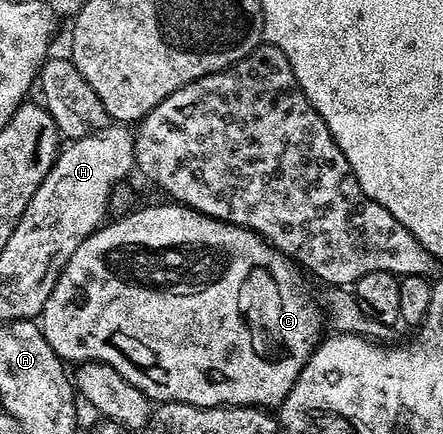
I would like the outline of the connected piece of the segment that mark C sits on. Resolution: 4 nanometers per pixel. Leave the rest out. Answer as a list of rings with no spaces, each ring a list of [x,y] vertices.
[[[166,203],[166,204],[167,204],[167,205],[147,205],[147,206],[145,206],[145,207],[144,207],[144,209],[139,209],[139,210],[137,210],[137,211],[136,211],[136,213],[131,213],[131,212],[128,212],[128,213],[127,213],[127,214],[126,214],[126,215],[123,215],[123,216],[127,216],[127,215],[128,215],[128,217],[123,217],[123,218],[121,218],[121,219],[120,219],[120,221],[115,221],[115,222],[113,222],[113,223],[112,223],[112,225],[110,225],[110,223],[107,223],[107,224],[104,224],[104,225],[103,225],[103,226],[102,226],[102,227],[100,227],[100,228],[98,228],[98,229],[96,229],[96,230],[95,230],[95,232],[94,232],[94,233],[90,233],[90,235],[89,235],[89,236],[88,236],[88,237],[86,237],[86,238],[85,238],[85,239],[84,239],[84,240],[83,240],[83,242],[82,242],[82,243],[80,243],[80,245],[79,245],[79,246],[78,246],[78,247],[77,247],[77,251],[74,251],[74,253],[73,253],[73,255],[72,255],[72,257],[71,257],[71,258],[70,258],[70,259],[69,259],[69,261],[68,261],[68,262],[67,262],[67,263],[65,263],[65,267],[64,267],[64,269],[63,269],[63,270],[62,270],[62,271],[61,271],[61,273],[60,273],[60,277],[59,277],[59,278],[58,278],[58,279],[57,279],[57,281],[56,281],[56,285],[55,285],[55,286],[54,286],[54,287],[53,287],[53,291],[52,291],[52,294],[51,294],[51,295],[49,295],[49,299],[48,299],[48,302],[47,302],[47,303],[45,303],[45,305],[44,305],[44,309],[43,309],[43,311],[42,311],[42,314],[41,314],[41,328],[42,328],[42,331],[43,331],[43,334],[44,334],[44,335],[45,335],[45,339],[46,339],[46,340],[47,340],[47,342],[48,342],[48,343],[49,343],[49,347],[53,347],[53,351],[54,351],[54,352],[55,352],[55,354],[57,354],[57,356],[59,356],[59,358],[60,358],[60,359],[61,359],[61,360],[63,360],[63,361],[64,361],[64,363],[72,363],[72,362],[71,362],[71,361],[75,361],[75,362],[74,362],[74,363],[82,363],[82,362],[84,362],[84,361],[100,361],[100,362],[101,362],[101,363],[105,363],[105,364],[106,364],[106,365],[108,365],[108,366],[109,366],[109,367],[113,367],[113,371],[117,371],[117,375],[121,375],[121,376],[122,376],[122,377],[123,377],[123,378],[124,378],[124,379],[126,379],[126,380],[127,380],[127,381],[128,381],[128,383],[129,383],[129,384],[131,384],[131,385],[132,385],[132,386],[133,386],[133,387],[137,387],[137,388],[138,388],[138,389],[139,389],[139,390],[141,390],[141,392],[143,392],[143,394],[144,394],[144,395],[146,395],[146,396],[147,396],[147,397],[150,397],[150,398],[151,398],[151,400],[152,400],[152,402],[155,402],[155,403],[162,403],[162,402],[165,402],[165,401],[184,401],[184,402],[185,402],[185,403],[189,403],[189,404],[190,404],[190,405],[196,405],[196,406],[197,406],[197,407],[217,407],[217,406],[218,406],[218,405],[254,405],[254,406],[256,406],[256,407],[278,407],[278,406],[280,406],[280,405],[282,405],[282,404],[283,404],[283,401],[284,401],[284,399],[286,399],[286,398],[287,398],[287,396],[288,396],[288,395],[289,395],[289,391],[290,391],[290,390],[291,390],[291,389],[292,389],[292,388],[293,388],[293,386],[294,386],[294,385],[295,385],[295,381],[296,381],[296,380],[297,380],[297,379],[298,379],[298,377],[299,377],[299,376],[300,376],[300,375],[301,375],[301,371],[302,371],[302,370],[303,370],[303,368],[304,368],[304,367],[305,367],[305,363],[306,363],[306,362],[307,362],[307,361],[308,361],[308,359],[309,359],[309,358],[310,358],[310,357],[311,357],[311,353],[312,353],[312,352],[313,352],[313,350],[314,350],[314,349],[315,349],[315,347],[316,347],[316,345],[318,345],[318,344],[319,344],[319,342],[320,342],[320,340],[321,340],[321,334],[319,334],[319,332],[321,332],[321,331],[322,331],[322,329],[323,329],[323,325],[324,325],[324,329],[325,329],[325,317],[324,317],[324,314],[323,314],[323,313],[322,313],[322,312],[321,312],[321,309],[320,309],[320,306],[319,306],[319,309],[318,309],[318,307],[317,307],[317,306],[315,306],[315,305],[314,305],[314,303],[313,303],[313,302],[311,302],[311,297],[310,297],[310,295],[309,295],[309,294],[307,294],[307,293],[306,293],[306,291],[305,291],[305,290],[303,290],[303,277],[304,277],[304,274],[303,274],[303,273],[302,273],[302,272],[301,272],[301,269],[300,269],[300,266],[298,266],[298,265],[296,265],[296,264],[295,264],[295,262],[294,262],[294,261],[292,261],[292,260],[291,260],[291,258],[289,258],[289,257],[286,257],[286,255],[285,255],[285,254],[283,254],[283,252],[282,252],[282,251],[280,251],[280,249],[275,249],[275,248],[274,248],[274,247],[273,247],[273,246],[271,246],[271,245],[270,245],[270,243],[268,243],[268,242],[267,242],[267,240],[265,240],[265,238],[263,238],[263,237],[262,237],[262,235],[260,235],[260,233],[255,233],[255,232],[253,232],[253,230],[251,230],[251,229],[246,229],[246,228],[245,228],[245,227],[241,227],[241,226],[240,226],[240,225],[230,225],[230,224],[229,224],[229,223],[228,223],[228,222],[227,222],[227,221],[218,221],[218,220],[217,220],[217,218],[215,218],[215,217],[207,217],[207,216],[205,216],[205,214],[203,214],[203,213],[198,213],[198,211],[196,211],[196,210],[195,210],[195,209],[190,209],[190,208],[189,208],[189,207],[188,207],[188,206],[187,206],[187,205],[181,205],[181,204],[178,204],[178,203]]]

